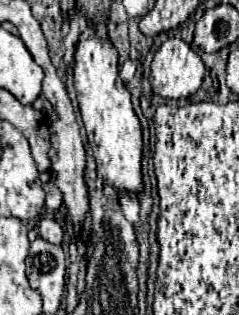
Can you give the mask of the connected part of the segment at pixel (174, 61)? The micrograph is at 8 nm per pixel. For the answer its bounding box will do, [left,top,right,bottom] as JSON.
[149,37,203,99]

